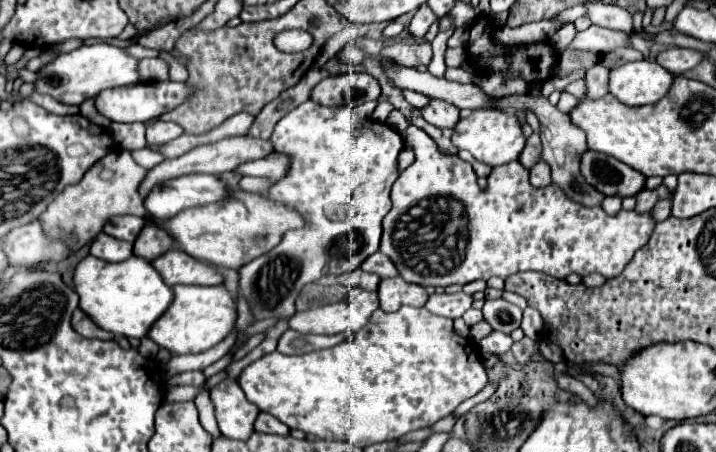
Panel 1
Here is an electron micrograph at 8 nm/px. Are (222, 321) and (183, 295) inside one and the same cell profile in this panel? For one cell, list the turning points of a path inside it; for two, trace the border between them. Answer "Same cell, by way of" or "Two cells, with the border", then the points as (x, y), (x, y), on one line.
Same cell, by way of (220, 325), (211, 320)

